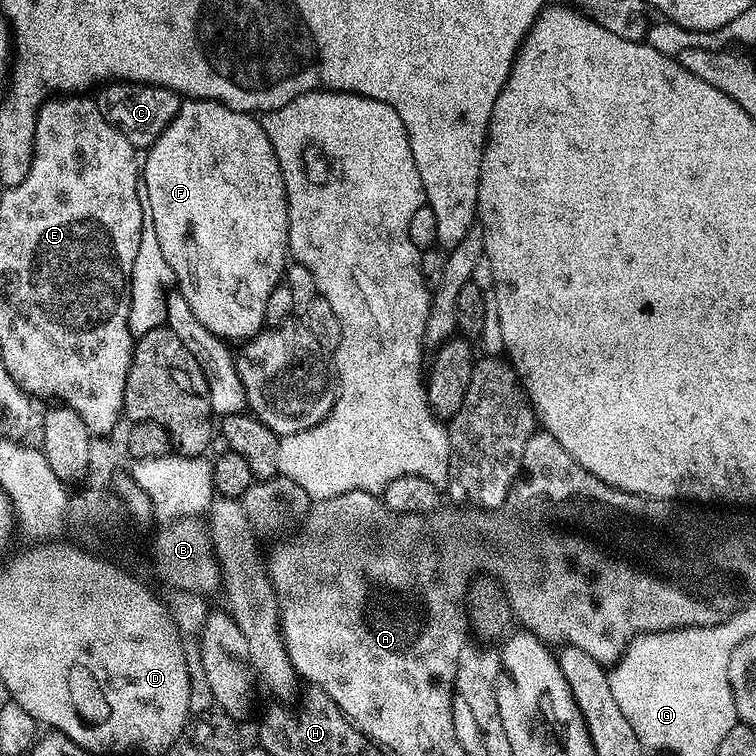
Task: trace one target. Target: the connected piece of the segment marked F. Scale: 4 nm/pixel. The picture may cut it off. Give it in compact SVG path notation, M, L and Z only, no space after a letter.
M185 99L181 103L178 114L166 126L157 140L147 149L148 157L142 167L142 177L146 182L146 195L153 214L155 233L158 234L159 248L169 263L175 276L175 287L190 302L190 310L194 310L194 318L206 326L225 342L243 342L251 336L257 336L265 327L264 319L270 316L267 303L270 293L285 279L286 269L290 263L288 251L288 203L286 202L286 186L282 182L282 170L278 166L278 154L274 154L274 146L270 146L270 138L266 138L266 130L255 115L238 110L230 110L230 106L219 104L216 100Z

